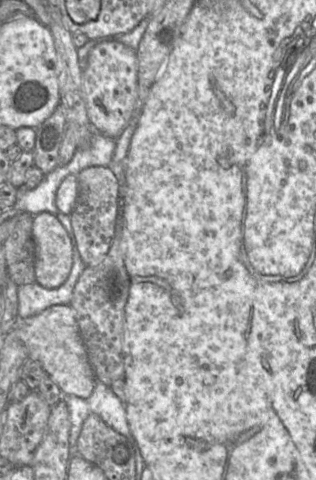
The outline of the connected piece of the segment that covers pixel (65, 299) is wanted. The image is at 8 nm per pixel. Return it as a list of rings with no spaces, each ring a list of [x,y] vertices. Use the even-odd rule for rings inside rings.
[[[59,213],[56,217],[66,229],[72,244],[73,265],[70,274],[61,286],[54,289],[45,288],[37,282],[18,286],[18,316],[21,319],[37,315],[53,305],[70,304],[75,285],[86,268],[78,251],[70,215]]]

